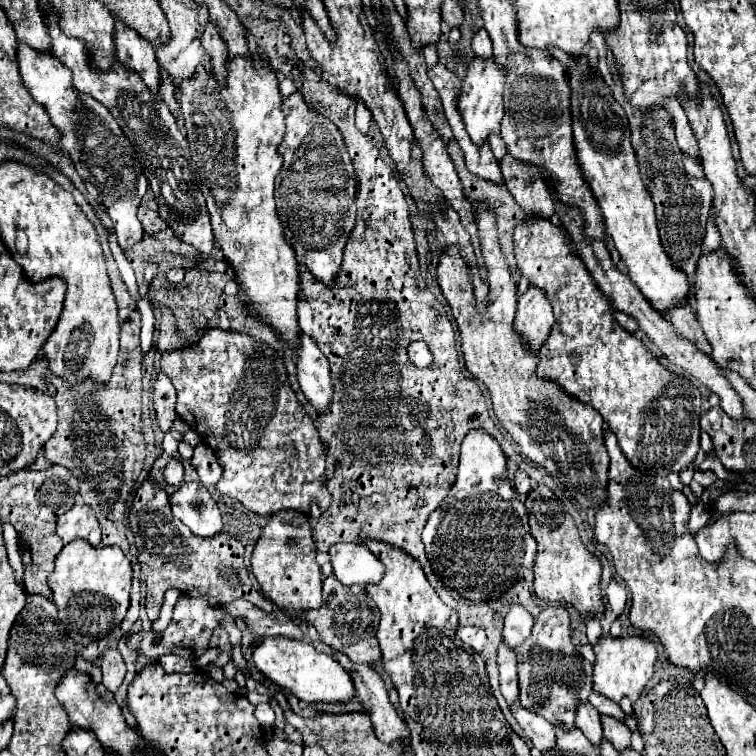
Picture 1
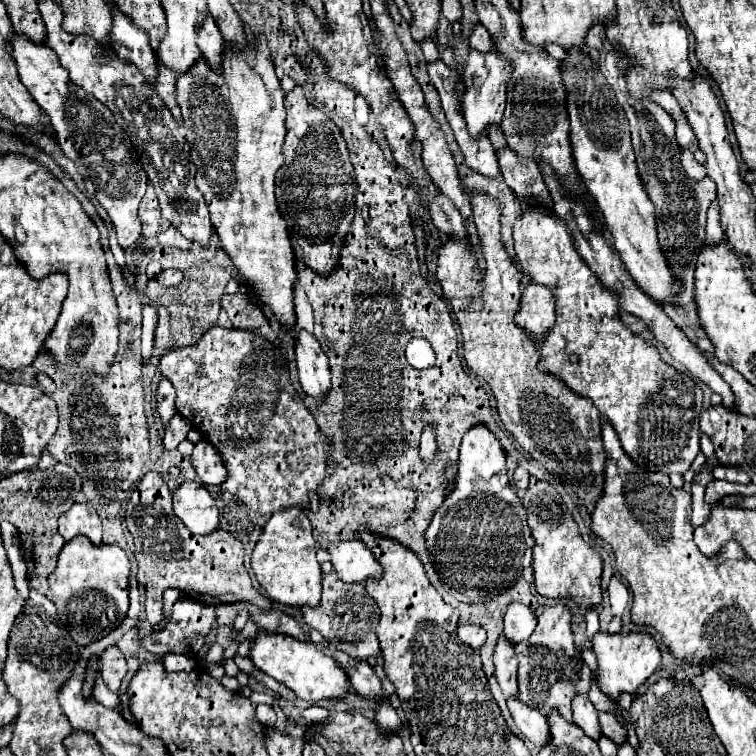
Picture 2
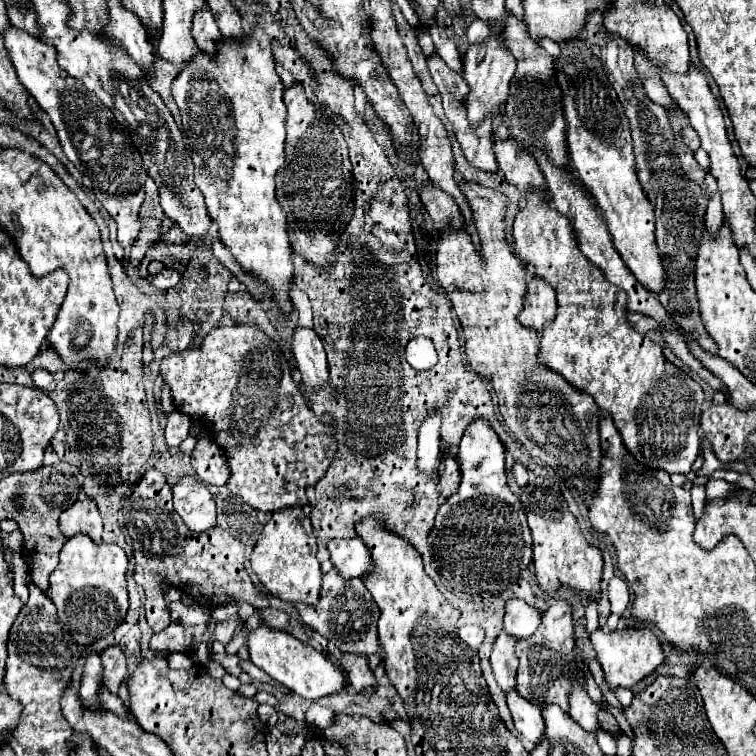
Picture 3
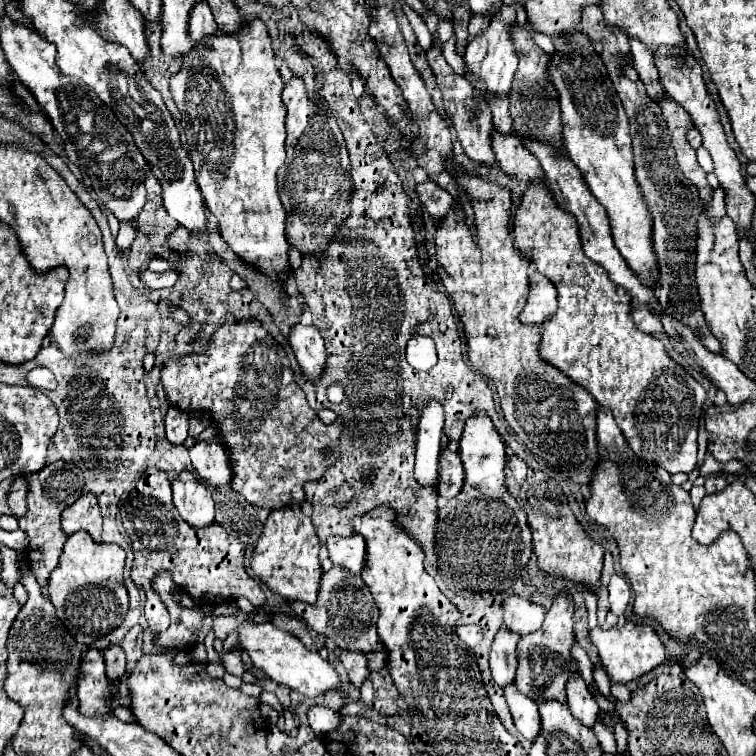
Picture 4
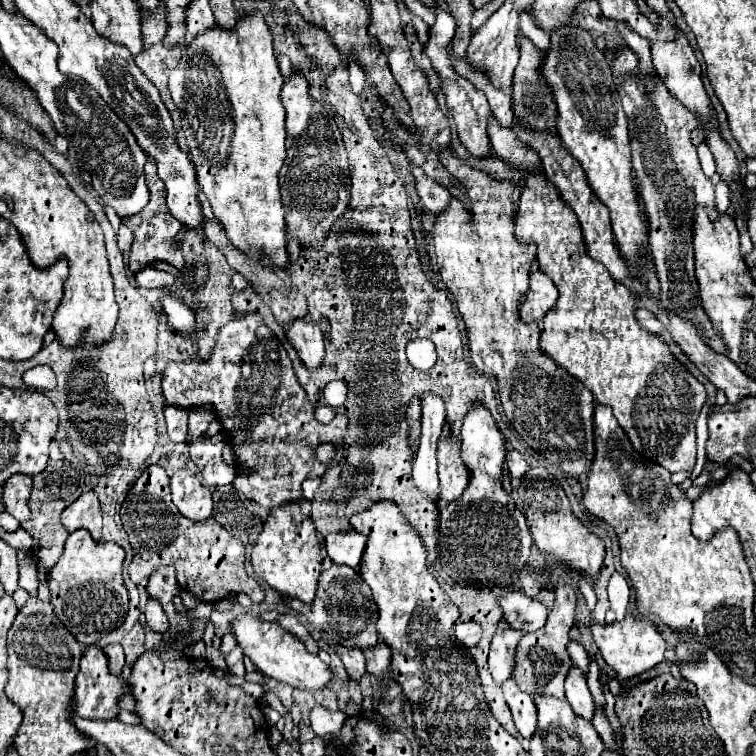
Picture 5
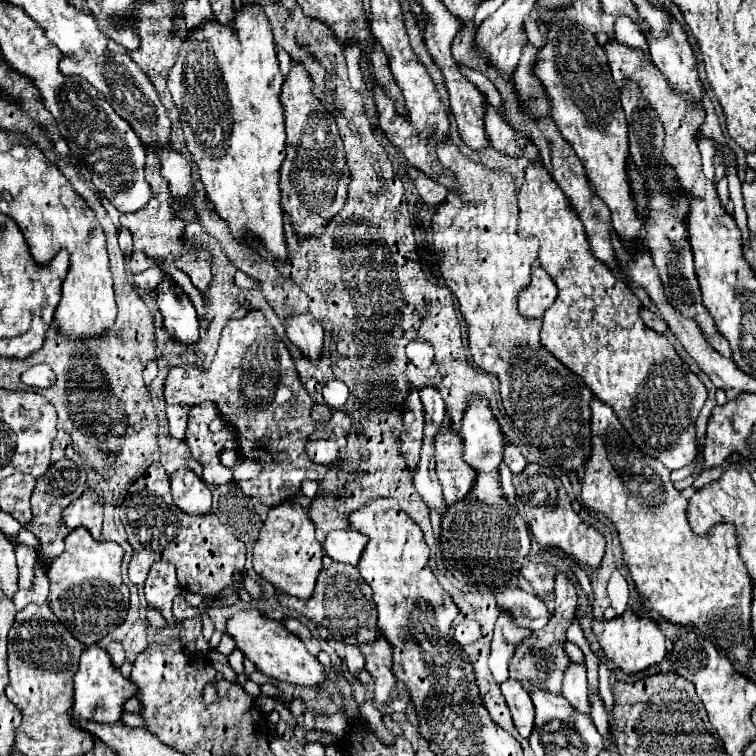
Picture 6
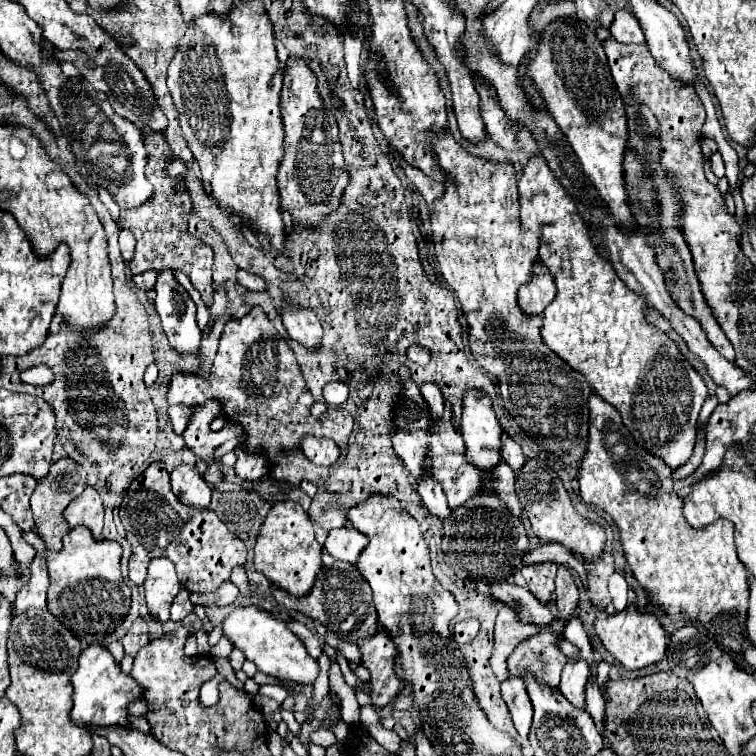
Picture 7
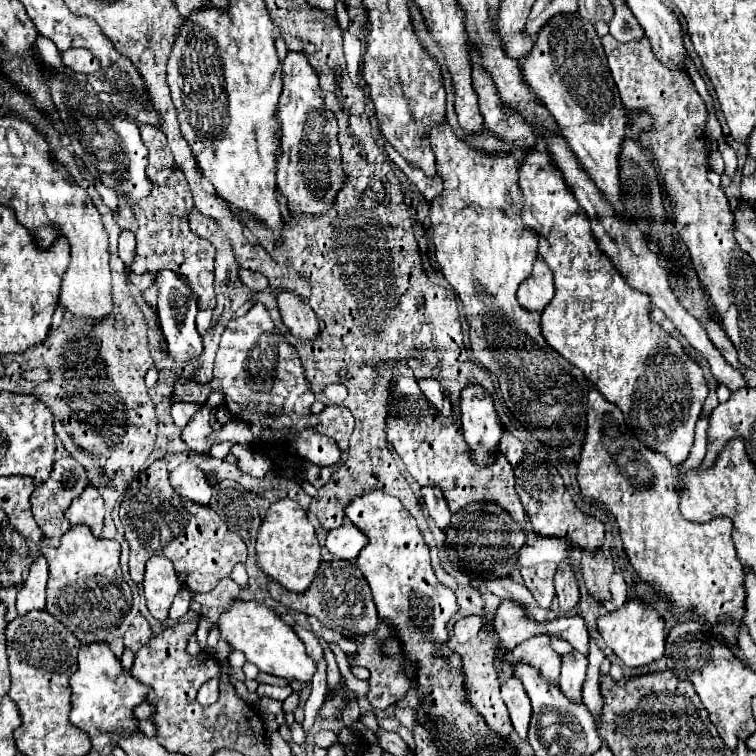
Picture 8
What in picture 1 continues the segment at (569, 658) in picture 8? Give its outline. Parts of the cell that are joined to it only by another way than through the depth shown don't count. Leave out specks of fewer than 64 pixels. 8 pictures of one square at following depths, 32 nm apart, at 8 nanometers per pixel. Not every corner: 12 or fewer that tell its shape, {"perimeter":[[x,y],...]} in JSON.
{"perimeter":[[592,704],[576,708],[576,728],[600,744],[600,714]]}

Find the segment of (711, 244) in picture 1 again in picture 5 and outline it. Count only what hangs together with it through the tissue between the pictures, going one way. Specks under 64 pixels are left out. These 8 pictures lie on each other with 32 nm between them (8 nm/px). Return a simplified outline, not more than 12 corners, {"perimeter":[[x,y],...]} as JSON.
{"perimeter":[[722,180],[716,184],[718,212],[730,204],[730,188]]}

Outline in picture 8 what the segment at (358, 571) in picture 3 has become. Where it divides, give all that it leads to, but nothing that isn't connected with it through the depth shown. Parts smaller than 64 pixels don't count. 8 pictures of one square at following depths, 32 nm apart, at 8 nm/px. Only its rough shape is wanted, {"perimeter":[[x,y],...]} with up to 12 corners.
{"perimeter":[[350,520],[328,532],[324,546],[354,562],[366,536]]}

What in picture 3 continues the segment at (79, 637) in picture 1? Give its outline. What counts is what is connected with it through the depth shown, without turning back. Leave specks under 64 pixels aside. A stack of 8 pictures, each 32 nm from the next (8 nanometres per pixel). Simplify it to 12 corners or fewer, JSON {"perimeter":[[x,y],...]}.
{"perimeter":[[66,540],[48,596],[78,644],[124,622],[128,558]]}

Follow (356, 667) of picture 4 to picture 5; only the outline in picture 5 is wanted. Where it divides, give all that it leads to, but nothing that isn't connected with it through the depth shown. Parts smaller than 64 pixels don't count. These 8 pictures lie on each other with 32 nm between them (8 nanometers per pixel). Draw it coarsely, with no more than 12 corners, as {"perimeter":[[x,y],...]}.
{"perimeter":[[332,646],[344,662],[348,676],[360,680],[366,672],[362,650]]}

